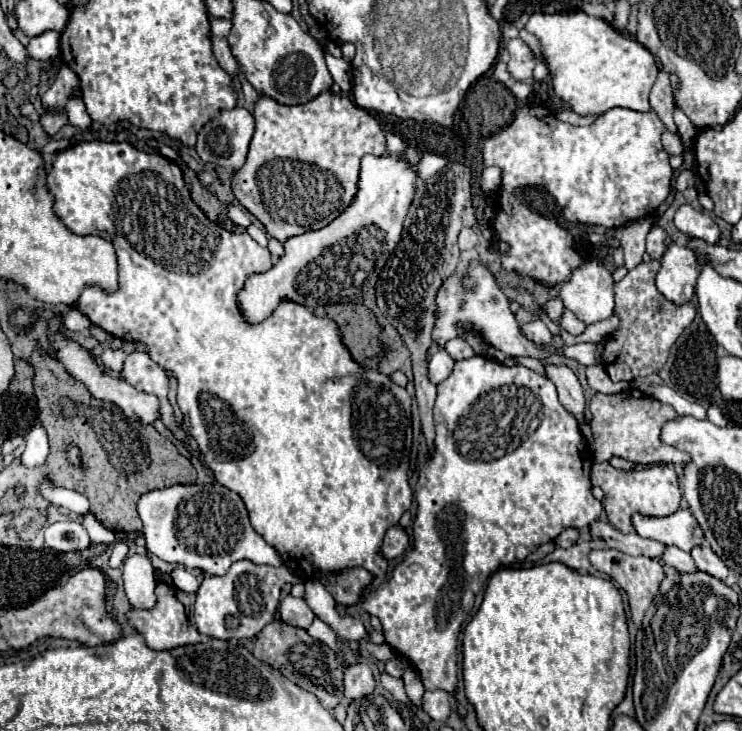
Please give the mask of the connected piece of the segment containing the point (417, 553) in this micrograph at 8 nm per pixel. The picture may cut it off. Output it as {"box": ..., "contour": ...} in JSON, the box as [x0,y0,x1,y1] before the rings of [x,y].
{"box":[360,356,604,692],"contour":[[[472,356],[468,360],[460,360],[454,364],[454,370],[448,376],[448,380],[438,384],[438,398],[436,398],[436,406],[434,406],[434,426],[436,426],[436,448],[432,452],[426,450],[424,454],[418,456],[420,474],[418,474],[418,482],[416,482],[418,514],[414,520],[414,550],[406,553],[403,561],[392,570],[390,578],[386,582],[382,582],[376,590],[368,592],[360,604],[362,604],[364,612],[380,618],[386,644],[392,646],[400,656],[408,658],[416,666],[424,688],[428,688],[428,690],[442,688],[446,692],[454,692],[456,682],[458,682],[456,680],[456,676],[458,676],[458,662],[456,662],[458,660],[458,634],[460,634],[462,622],[468,618],[468,606],[470,606],[470,614],[472,614],[474,598],[476,598],[478,590],[482,588],[482,584],[496,570],[500,570],[504,566],[512,566],[512,564],[522,564],[530,552],[534,552],[540,544],[554,540],[564,528],[590,526],[592,522],[598,520],[598,516],[604,508],[602,508],[602,502],[590,494],[592,454],[590,454],[588,446],[584,444],[578,420],[560,404],[554,384],[542,374],[536,374],[524,366],[506,366],[506,364],[486,358],[486,356]]]}

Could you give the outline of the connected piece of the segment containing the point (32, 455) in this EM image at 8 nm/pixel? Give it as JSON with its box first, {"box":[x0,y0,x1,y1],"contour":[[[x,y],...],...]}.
{"box":[22,424,48,468],"contour":[[[38,424],[26,436],[26,448],[22,454],[22,464],[28,468],[36,468],[36,466],[42,466],[46,456],[48,456],[48,438],[46,438],[44,428]]]}

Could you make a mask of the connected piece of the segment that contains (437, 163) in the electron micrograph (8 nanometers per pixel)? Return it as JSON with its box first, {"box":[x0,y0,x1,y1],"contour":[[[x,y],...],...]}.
{"box":[412,154,446,180],"contour":[[[424,154],[416,164],[412,164],[414,172],[418,174],[418,178],[426,180],[430,178],[432,174],[436,174],[440,168],[446,166],[446,160],[442,156],[436,156],[436,154]]]}

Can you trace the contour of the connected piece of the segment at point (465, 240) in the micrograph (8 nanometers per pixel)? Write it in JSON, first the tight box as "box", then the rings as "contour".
{"box":[458,228,478,250],"contour":[[[464,228],[464,230],[460,232],[460,236],[458,236],[458,246],[460,246],[460,250],[470,250],[470,248],[476,246],[476,240],[478,240],[476,230]]]}

